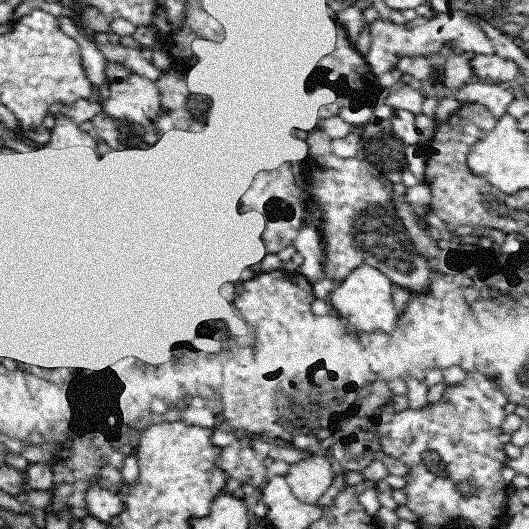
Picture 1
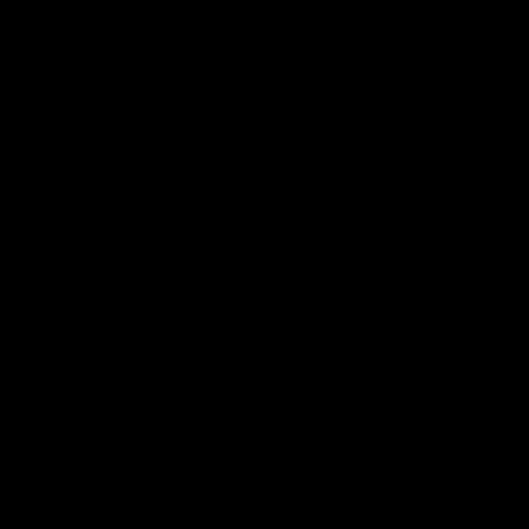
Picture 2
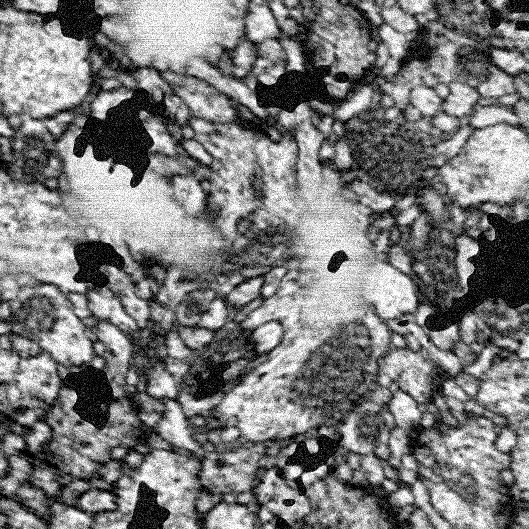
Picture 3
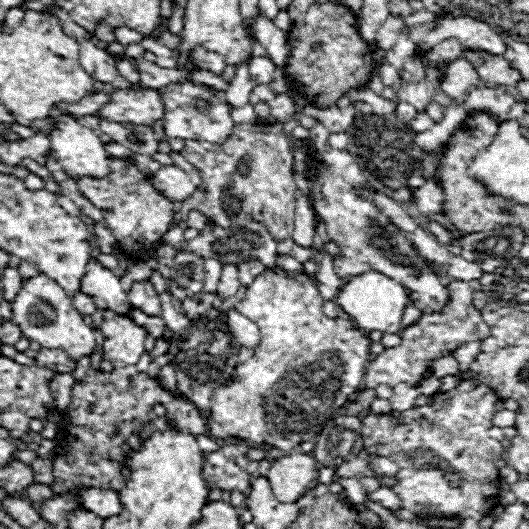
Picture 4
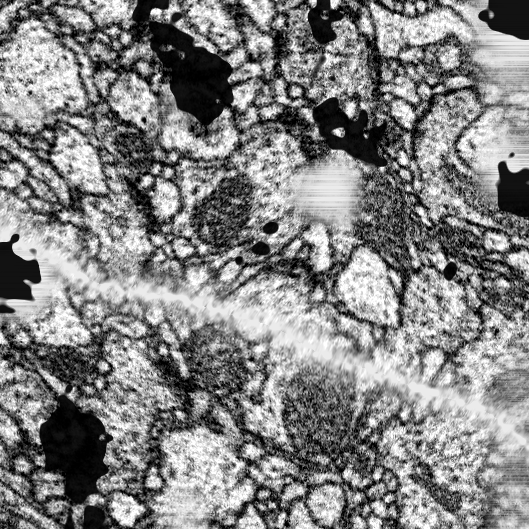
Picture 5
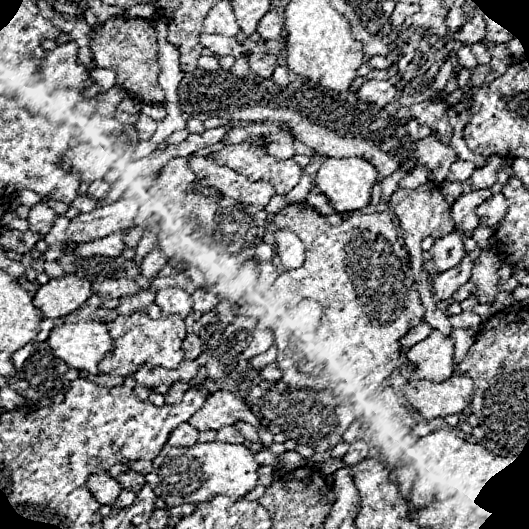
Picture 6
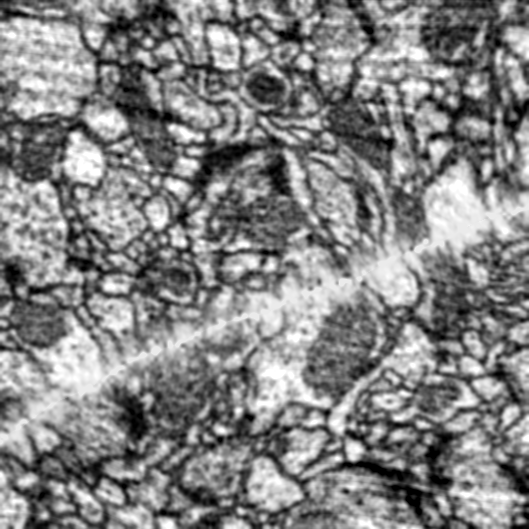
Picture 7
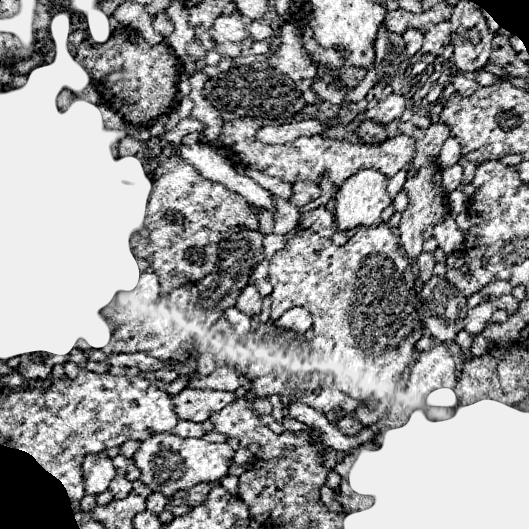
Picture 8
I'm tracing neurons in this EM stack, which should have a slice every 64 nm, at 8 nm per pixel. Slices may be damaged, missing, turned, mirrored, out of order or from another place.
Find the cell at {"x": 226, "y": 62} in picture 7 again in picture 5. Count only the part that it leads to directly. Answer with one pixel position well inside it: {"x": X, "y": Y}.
{"x": 240, "y": 97}

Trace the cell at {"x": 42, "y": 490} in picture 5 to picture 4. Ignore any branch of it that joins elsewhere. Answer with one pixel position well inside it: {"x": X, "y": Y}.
{"x": 44, "y": 472}

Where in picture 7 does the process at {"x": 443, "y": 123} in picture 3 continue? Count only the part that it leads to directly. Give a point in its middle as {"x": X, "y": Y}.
{"x": 437, "y": 154}

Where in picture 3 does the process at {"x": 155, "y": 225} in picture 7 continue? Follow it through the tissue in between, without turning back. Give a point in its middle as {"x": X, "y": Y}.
{"x": 188, "y": 192}

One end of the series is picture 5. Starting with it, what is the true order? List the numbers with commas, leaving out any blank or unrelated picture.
5, 1, 4, 8, 3, 6, 7

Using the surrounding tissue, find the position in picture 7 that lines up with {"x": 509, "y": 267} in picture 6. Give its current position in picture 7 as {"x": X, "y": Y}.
{"x": 424, "y": 456}

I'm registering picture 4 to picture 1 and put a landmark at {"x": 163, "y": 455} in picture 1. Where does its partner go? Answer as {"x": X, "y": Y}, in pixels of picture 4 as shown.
{"x": 158, "y": 457}

